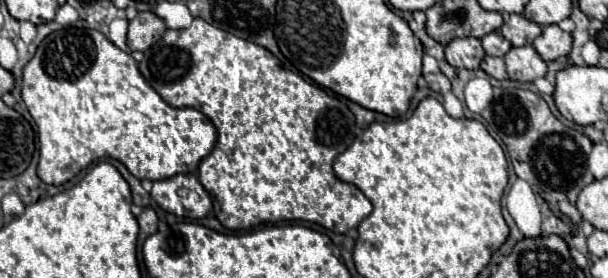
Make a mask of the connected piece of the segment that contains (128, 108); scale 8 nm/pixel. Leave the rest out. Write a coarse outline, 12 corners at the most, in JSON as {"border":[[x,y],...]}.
{"border":[[94,29],[50,33],[22,75],[38,177],[98,159],[196,173],[216,127],[174,109]]}

